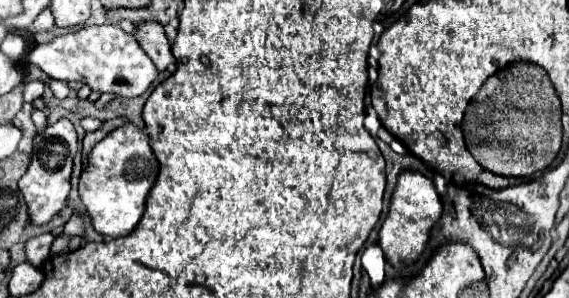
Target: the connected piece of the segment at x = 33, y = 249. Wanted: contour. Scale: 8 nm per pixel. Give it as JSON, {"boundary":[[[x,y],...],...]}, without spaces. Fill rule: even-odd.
{"boundary":[[[42,234],[42,236],[34,236],[30,242],[24,244],[24,252],[26,252],[26,260],[40,268],[40,264],[50,256],[50,246],[52,246],[54,236],[52,234]]]}

